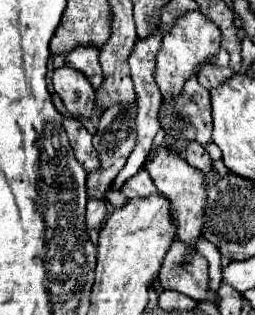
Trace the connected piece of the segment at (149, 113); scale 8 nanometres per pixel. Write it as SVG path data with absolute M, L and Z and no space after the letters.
M154 32L152 36L144 38L144 40L136 40L134 44L134 50L128 58L128 64L130 64L130 74L132 74L132 80L134 80L134 90L138 94L138 116L136 116L136 130L138 130L138 144L136 144L136 150L130 154L126 166L122 168L122 172L116 176L114 184L120 186L124 184L130 176L134 176L140 166L146 162L146 156L152 148L152 142L160 130L160 124L158 124L158 112L160 112L160 106L162 106L162 96L160 96L160 90L158 90L158 84L154 80L154 66L156 66L156 54L160 50L160 32Z

